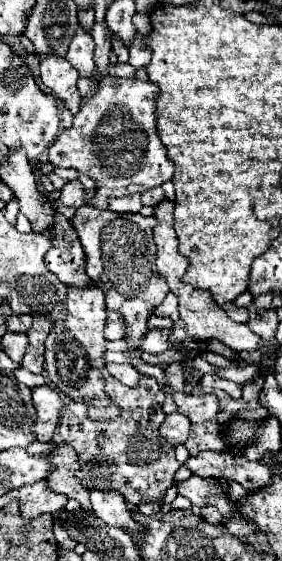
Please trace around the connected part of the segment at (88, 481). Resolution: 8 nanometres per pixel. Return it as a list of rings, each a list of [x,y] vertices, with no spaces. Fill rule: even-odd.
[[[103,369],[103,377],[105,393],[111,405],[119,407],[119,417],[111,421],[93,421],[87,413],[89,405],[83,401],[71,401],[61,411],[59,435],[77,451],[77,463],[81,465],[77,477],[87,491],[119,491],[131,505],[161,503],[181,465],[175,459],[175,449],[159,435],[159,425],[165,419],[161,405],[155,401],[159,387],[149,377],[141,377],[137,387],[125,387],[117,383],[107,369]]]

